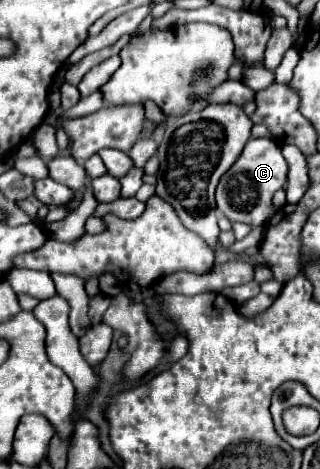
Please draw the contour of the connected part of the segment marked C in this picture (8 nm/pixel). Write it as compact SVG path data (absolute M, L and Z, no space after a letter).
M250 139L240 155L240 159L224 173L224 179L220 179L220 187L216 189L216 205L218 209L234 223L234 221L240 221L240 223L248 223L248 225L264 225L272 215L274 215L274 209L272 209L272 195L284 187L286 183L286 173L288 173L288 163L284 161L282 153L280 153L280 145L278 143L272 143L272 139Z

